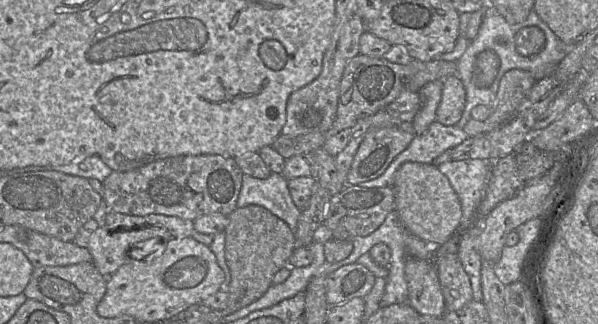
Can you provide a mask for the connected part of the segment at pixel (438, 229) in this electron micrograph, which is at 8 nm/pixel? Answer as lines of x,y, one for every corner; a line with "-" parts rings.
405,162
393,180
395,210
402,225
431,247
446,242
459,229
462,208
449,179
432,163

